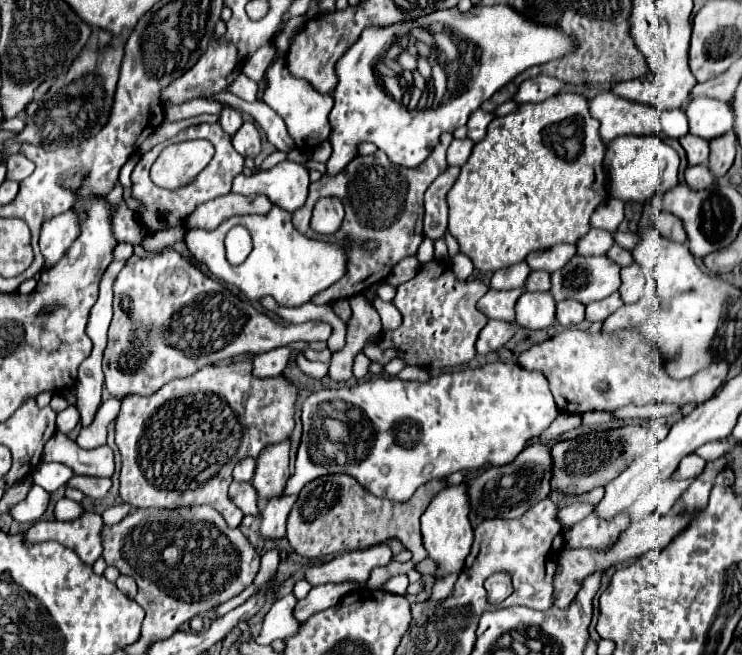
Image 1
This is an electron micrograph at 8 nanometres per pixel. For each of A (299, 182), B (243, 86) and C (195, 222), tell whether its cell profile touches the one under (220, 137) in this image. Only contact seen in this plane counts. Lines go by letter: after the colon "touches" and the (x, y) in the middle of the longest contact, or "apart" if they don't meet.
A: touches (232, 181)
B: apart
C: touches (201, 204)

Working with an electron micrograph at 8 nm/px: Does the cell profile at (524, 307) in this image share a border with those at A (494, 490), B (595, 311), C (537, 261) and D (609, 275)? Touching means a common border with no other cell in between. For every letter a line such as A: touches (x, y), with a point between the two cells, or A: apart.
A: apart
B: apart
C: apart
D: touches (552, 296)

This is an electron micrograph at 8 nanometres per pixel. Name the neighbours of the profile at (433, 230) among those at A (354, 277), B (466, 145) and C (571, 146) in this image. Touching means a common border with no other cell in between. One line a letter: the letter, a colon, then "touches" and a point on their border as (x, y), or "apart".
A: touches (423, 199)
B: touches (454, 164)
C: touches (446, 201)

